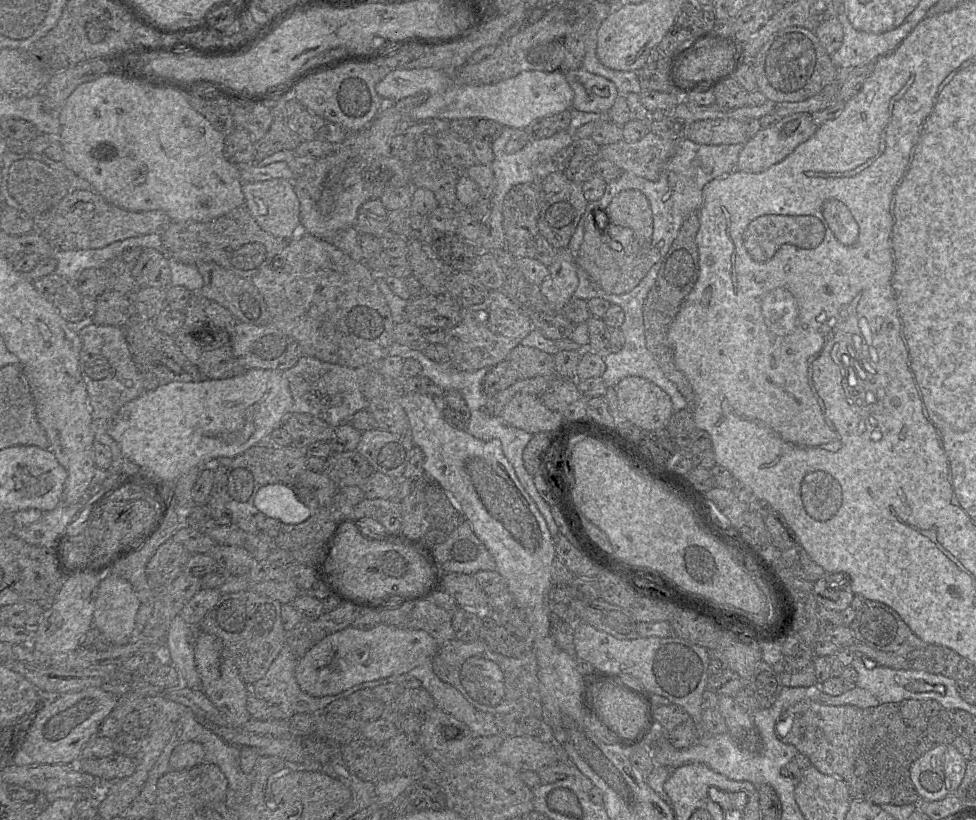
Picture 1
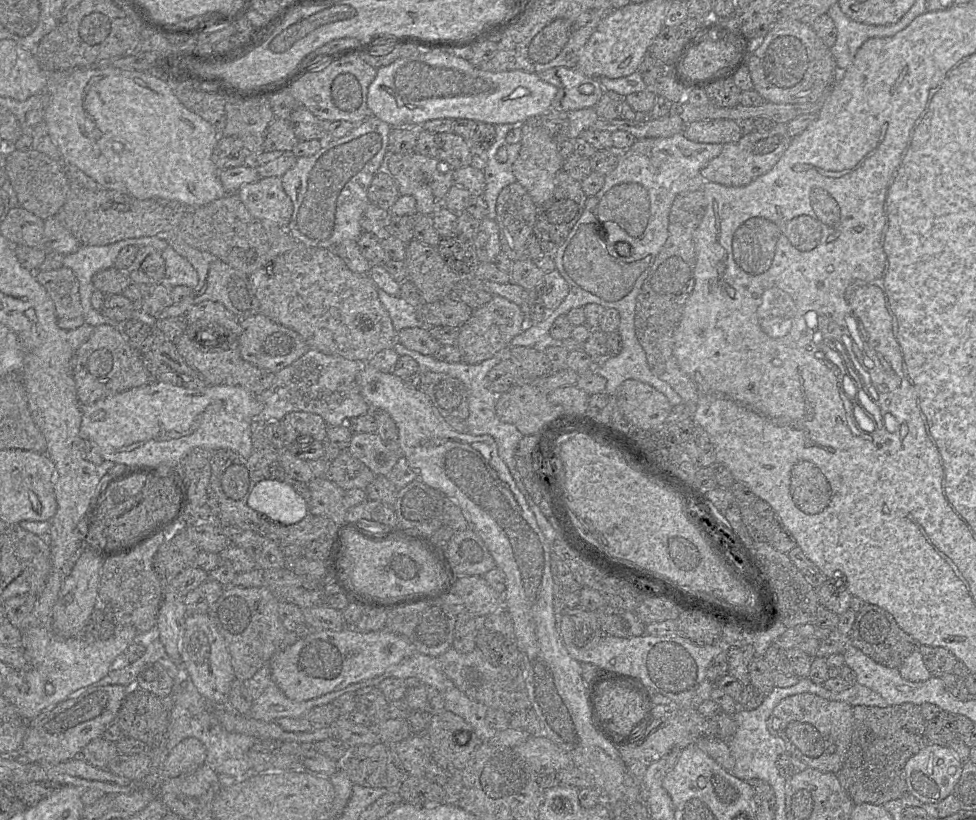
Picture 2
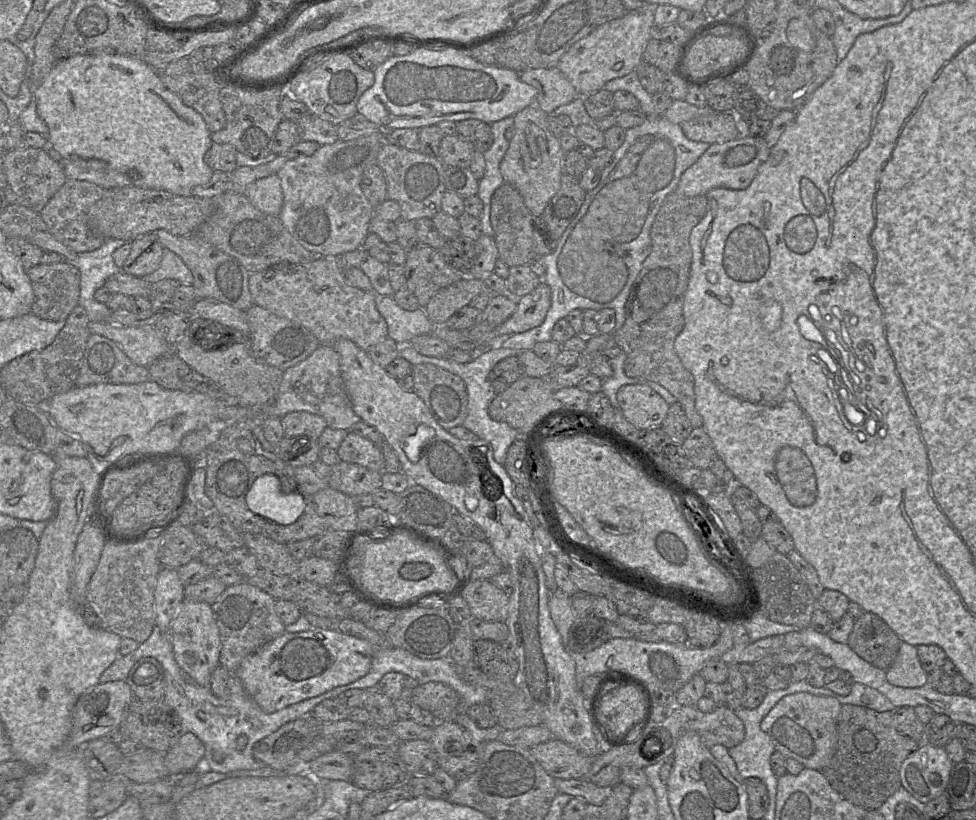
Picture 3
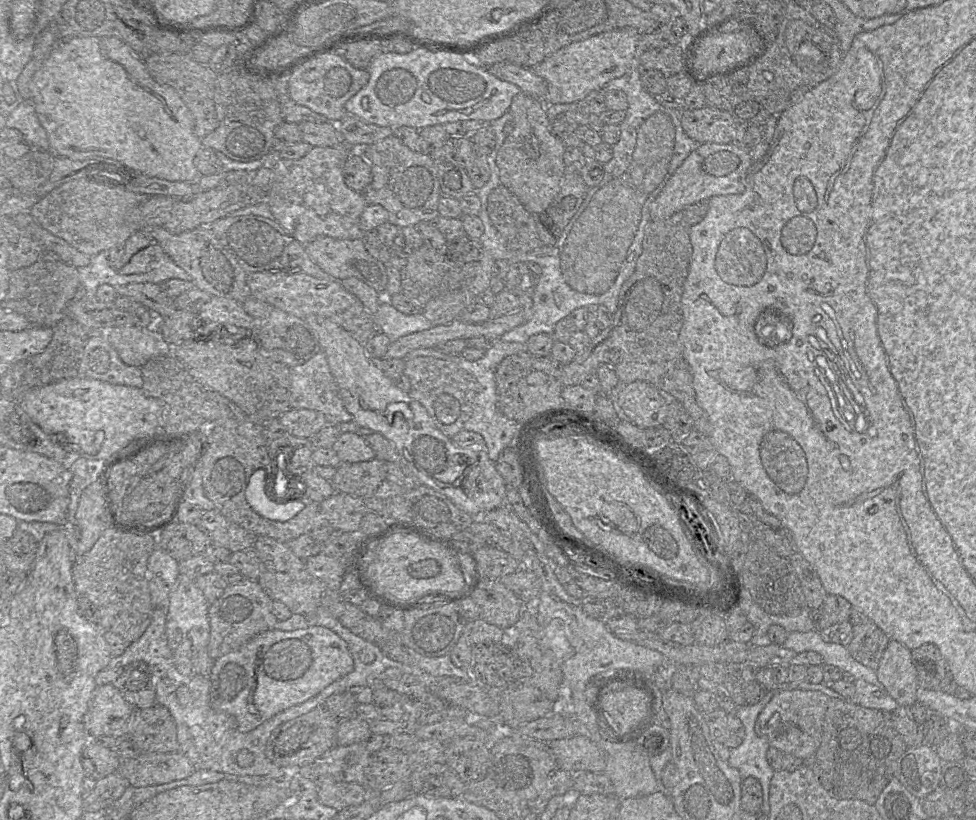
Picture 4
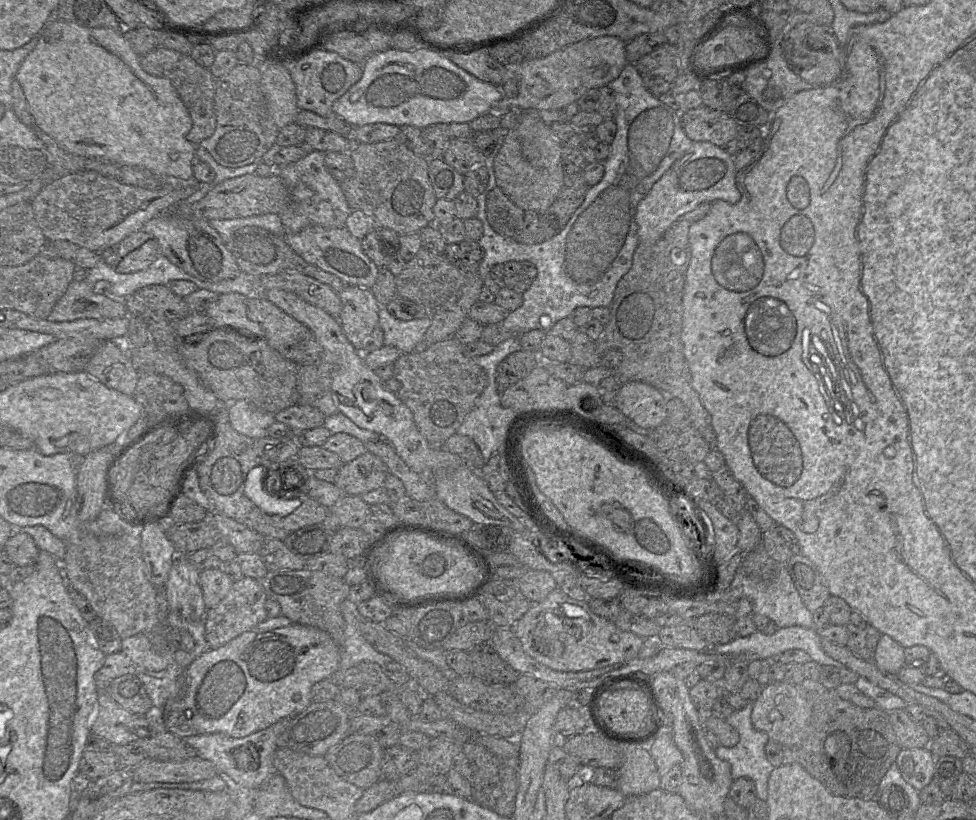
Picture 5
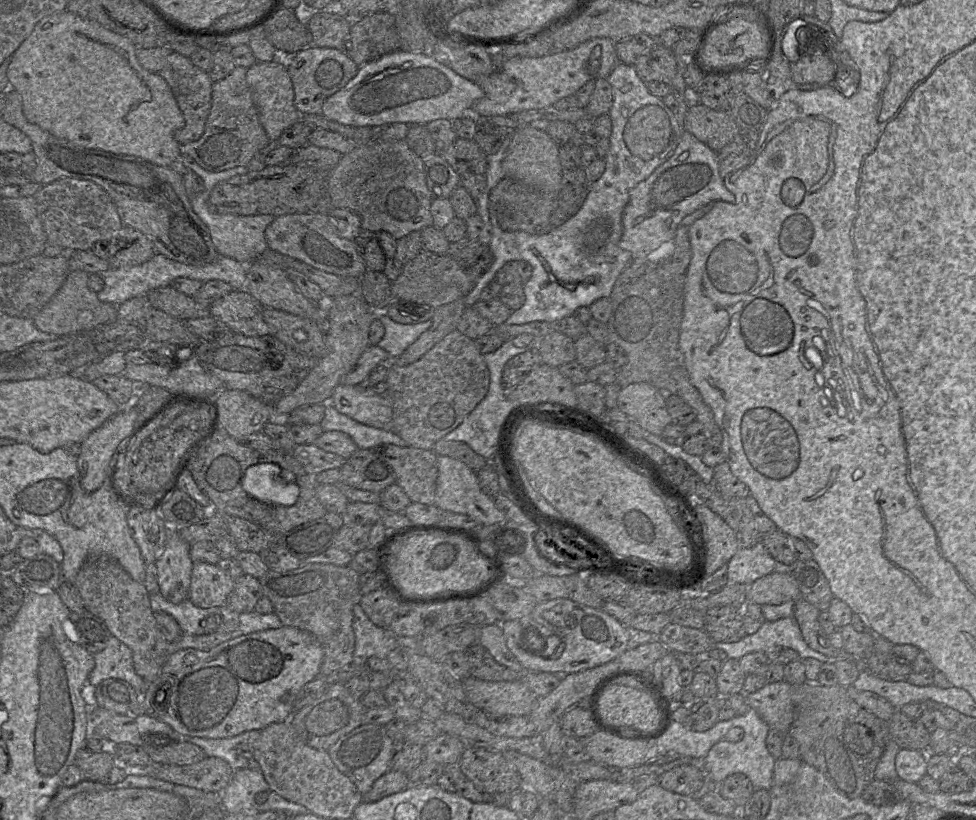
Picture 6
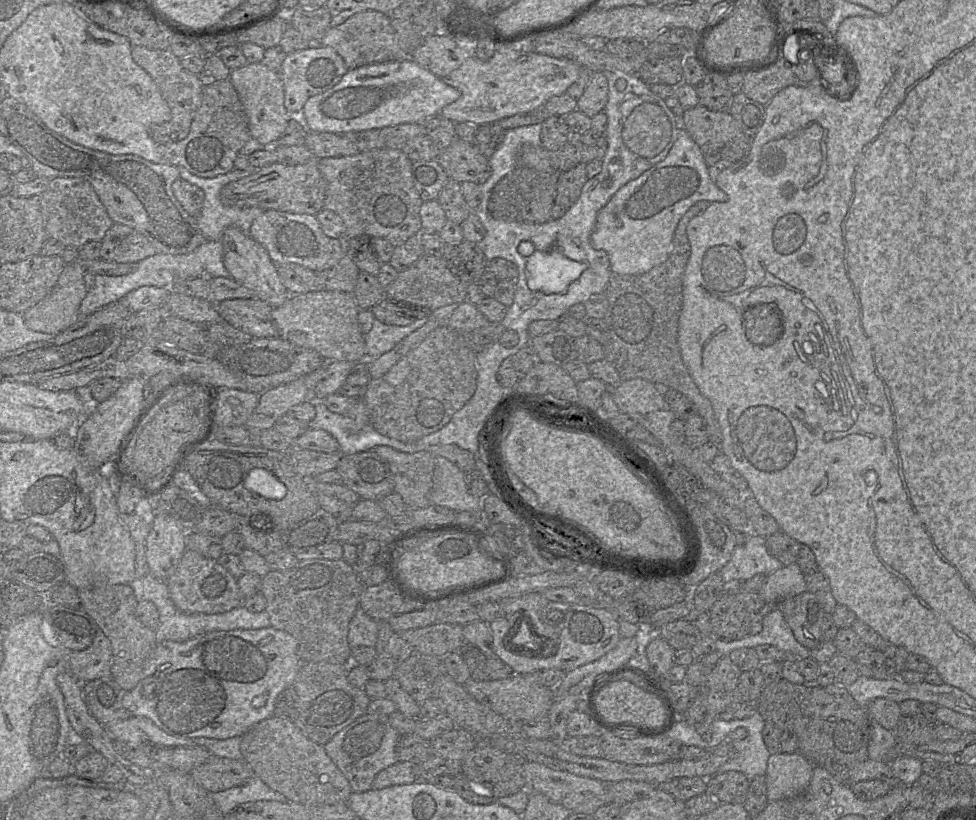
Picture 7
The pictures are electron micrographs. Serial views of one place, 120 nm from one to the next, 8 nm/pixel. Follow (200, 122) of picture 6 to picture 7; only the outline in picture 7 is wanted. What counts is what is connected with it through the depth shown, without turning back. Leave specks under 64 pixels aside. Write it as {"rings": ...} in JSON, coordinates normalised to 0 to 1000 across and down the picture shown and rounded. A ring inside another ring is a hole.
{"rings":[[[136,55],[135,70],[147,82],[162,104],[168,121],[175,133],[175,145],[165,151],[153,154],[153,165],[163,177],[182,173],[194,163],[198,143],[207,126],[209,104],[203,90],[190,84],[185,71],[174,60],[154,60],[145,55]]]}

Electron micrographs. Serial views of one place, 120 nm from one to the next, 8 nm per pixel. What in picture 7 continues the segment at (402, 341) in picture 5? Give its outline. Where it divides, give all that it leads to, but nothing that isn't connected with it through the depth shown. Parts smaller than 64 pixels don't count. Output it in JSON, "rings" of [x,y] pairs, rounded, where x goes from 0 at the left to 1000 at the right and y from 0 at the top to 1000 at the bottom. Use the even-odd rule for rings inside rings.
{"rings":[[[383,389],[380,402],[373,409],[375,438],[384,438],[402,427],[415,411],[432,399],[438,389],[416,398],[397,396]]]}

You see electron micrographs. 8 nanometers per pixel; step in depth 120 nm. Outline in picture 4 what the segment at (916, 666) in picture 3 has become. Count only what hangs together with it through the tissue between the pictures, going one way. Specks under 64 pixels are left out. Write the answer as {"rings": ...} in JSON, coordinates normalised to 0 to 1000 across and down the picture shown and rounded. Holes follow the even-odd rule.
{"rings":[[[912,780],[898,816],[901,834],[920,857],[931,862],[939,854],[941,822],[933,793],[918,780]]]}

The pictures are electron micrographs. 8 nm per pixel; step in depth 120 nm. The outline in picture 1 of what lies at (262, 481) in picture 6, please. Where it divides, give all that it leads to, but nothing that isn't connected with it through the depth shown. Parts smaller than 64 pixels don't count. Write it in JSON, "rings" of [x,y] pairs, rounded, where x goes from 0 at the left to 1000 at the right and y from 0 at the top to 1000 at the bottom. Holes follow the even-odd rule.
{"rings":[[[290,590],[267,594],[261,607],[261,618],[272,628],[293,639],[306,639],[319,628],[319,622],[302,604],[300,596]]]}

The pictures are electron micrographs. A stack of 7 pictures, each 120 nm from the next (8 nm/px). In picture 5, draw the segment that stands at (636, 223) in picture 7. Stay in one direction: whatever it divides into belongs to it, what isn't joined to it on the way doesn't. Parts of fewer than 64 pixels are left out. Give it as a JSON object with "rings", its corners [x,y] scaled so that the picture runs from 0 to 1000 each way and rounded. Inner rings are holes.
{"rings":[[[711,173],[708,180],[677,215],[652,254],[654,291],[658,298],[674,294],[686,274],[718,248],[742,244],[753,249],[758,244],[754,227],[751,191],[740,179],[727,173]]]}

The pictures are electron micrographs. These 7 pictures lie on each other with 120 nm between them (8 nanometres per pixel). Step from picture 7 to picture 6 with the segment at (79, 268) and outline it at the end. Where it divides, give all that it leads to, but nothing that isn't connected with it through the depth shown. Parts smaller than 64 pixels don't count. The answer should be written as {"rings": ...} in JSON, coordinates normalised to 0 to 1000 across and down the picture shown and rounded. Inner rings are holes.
{"rings":[[[84,329],[70,333],[55,362],[32,389],[39,402],[56,410],[75,409],[120,390],[121,372],[103,368],[90,350],[90,339],[91,334]]]}

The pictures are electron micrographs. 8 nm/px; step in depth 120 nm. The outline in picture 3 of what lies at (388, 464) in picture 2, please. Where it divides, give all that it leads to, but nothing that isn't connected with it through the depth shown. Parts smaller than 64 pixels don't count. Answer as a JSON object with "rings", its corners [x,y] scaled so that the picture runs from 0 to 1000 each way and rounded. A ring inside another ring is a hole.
{"rings":[[[357,527],[344,550],[352,563],[367,566],[386,576],[394,574],[389,545],[376,534]]]}

